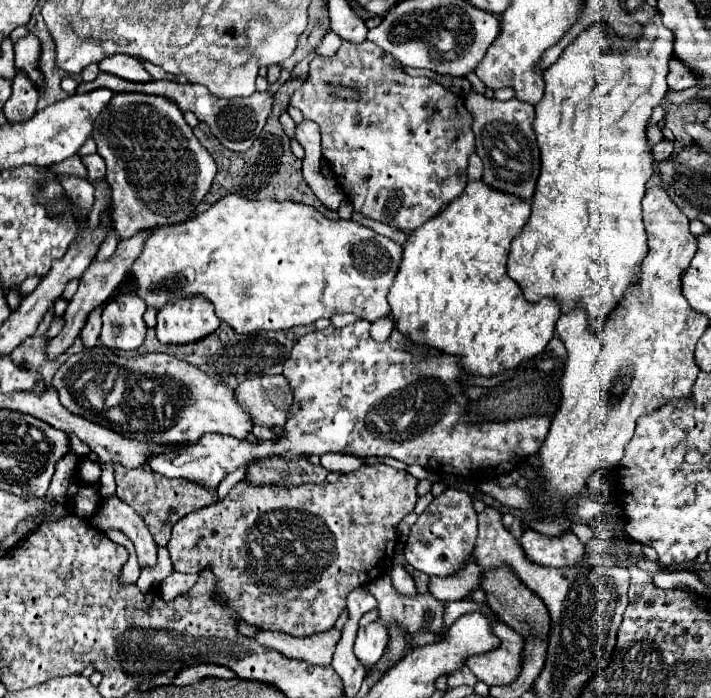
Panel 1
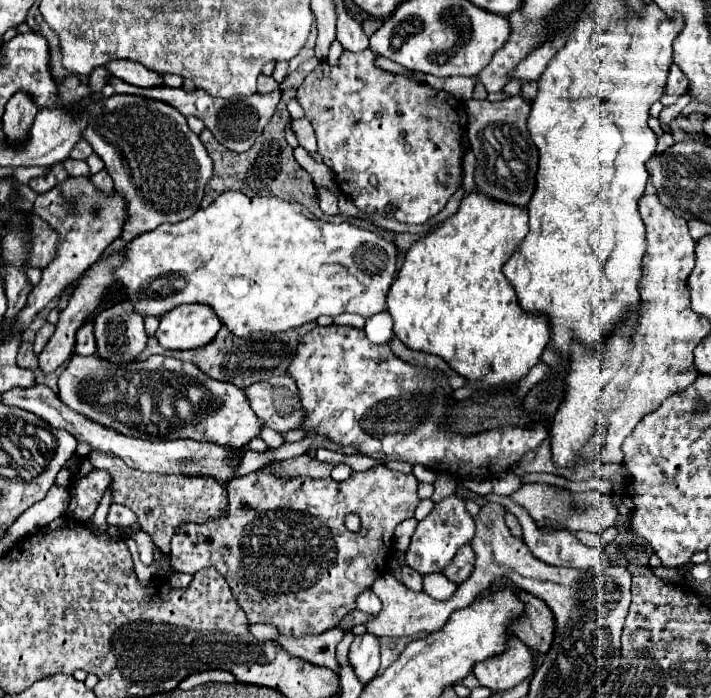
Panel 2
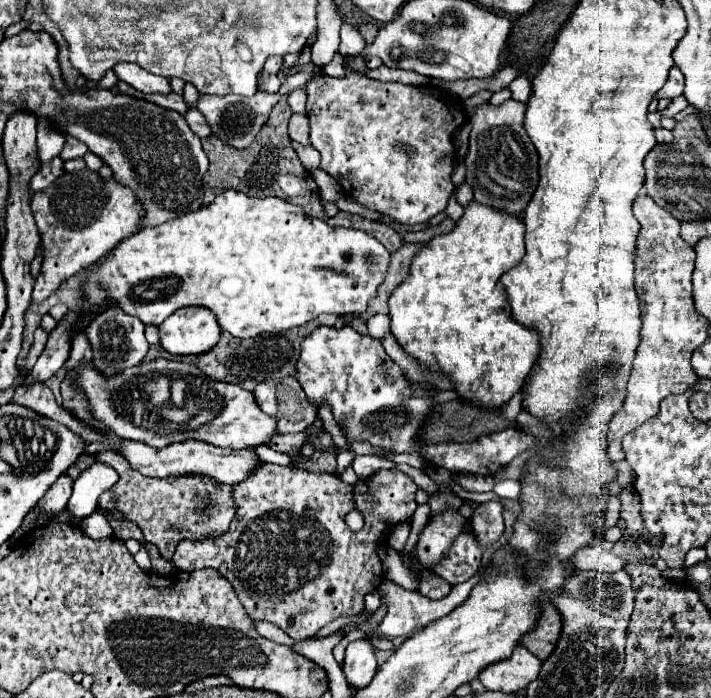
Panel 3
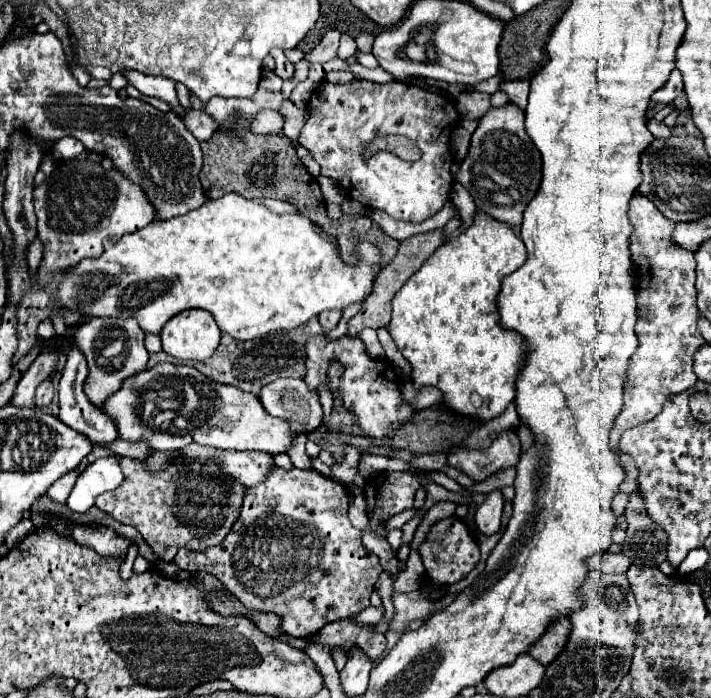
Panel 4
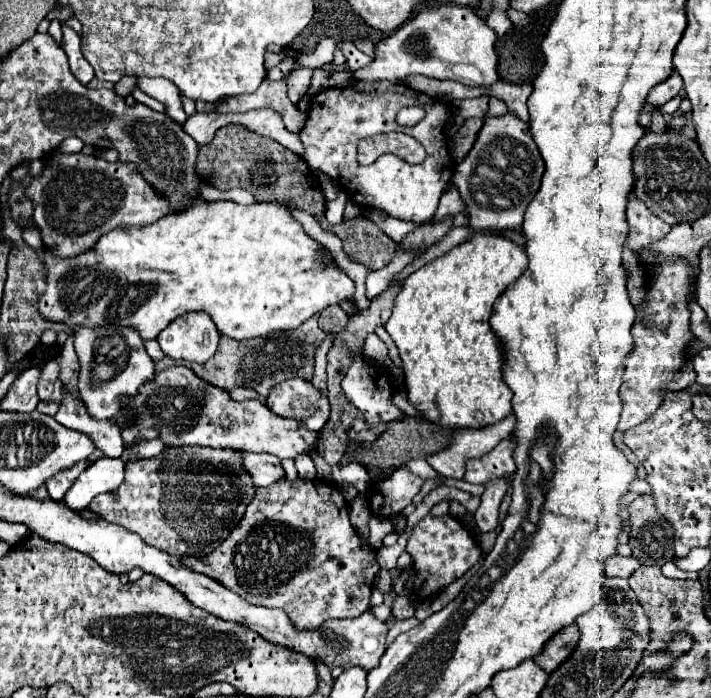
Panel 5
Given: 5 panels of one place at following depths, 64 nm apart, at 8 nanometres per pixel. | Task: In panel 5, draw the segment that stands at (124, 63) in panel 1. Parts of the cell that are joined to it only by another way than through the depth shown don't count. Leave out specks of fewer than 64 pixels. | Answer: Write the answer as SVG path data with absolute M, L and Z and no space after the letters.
M138 78L138 88L142 92L146 92L148 96L160 100L166 106L166 114L176 120L180 126L184 126L186 122L186 114L182 108L182 100L180 100L180 92L176 90L174 84L170 84L164 78Z

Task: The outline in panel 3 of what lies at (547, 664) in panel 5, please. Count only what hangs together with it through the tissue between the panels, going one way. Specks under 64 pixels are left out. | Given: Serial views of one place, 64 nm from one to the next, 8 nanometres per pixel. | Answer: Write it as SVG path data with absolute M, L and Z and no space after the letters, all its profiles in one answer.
M542 604L542 618L538 622L538 628L524 636L524 646L544 662L552 654L552 648L556 648L560 628L562 628L562 616L556 610L556 606Z

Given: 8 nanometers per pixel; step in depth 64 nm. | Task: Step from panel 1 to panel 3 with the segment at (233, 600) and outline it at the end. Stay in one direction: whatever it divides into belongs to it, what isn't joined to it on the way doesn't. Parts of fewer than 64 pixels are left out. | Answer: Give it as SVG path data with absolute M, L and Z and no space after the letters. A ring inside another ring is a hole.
M262 464L246 482L242 484L236 484L234 486L234 500L238 504L238 510L236 510L236 516L230 524L230 530L218 538L208 538L208 540L202 540L202 542L192 542L192 540L182 540L176 548L176 554L172 558L172 564L182 570L182 572L194 572L194 570L200 570L200 568L214 568L218 570L234 588L240 604L244 606L244 610L248 612L248 616L252 620L266 620L266 622L272 622L276 624L278 628L282 628L288 636L292 636L294 640L306 640L306 638L312 638L322 626L326 626L328 622L332 622L334 618L338 616L352 616L352 614L360 614L364 610L364 596L368 592L374 592L376 590L376 584L380 584L382 576L384 576L384 570L382 570L382 564L380 564L380 558L378 558L378 552L376 552L376 546L382 544L388 536L388 532L398 524L402 522L404 518L412 516L414 510L416 510L416 502L414 502L414 494L416 494L418 486L414 484L414 480L406 474L402 474L400 470L380 470L376 472L372 478L360 478L356 482L356 486L350 486L350 484L344 484L336 474L324 474L324 472L308 472L308 470L302 470L302 468L296 468L296 466L276 466L276 464ZM352 508L358 508L362 514L364 514L364 528L360 532L346 532L346 522L344 522L344 516L352 510Z

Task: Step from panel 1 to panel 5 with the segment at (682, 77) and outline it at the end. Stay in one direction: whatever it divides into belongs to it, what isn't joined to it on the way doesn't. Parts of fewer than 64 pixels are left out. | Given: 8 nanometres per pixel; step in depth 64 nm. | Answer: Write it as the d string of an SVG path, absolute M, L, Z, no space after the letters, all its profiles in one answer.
M676 70L670 74L670 78L666 78L664 82L656 84L656 88L652 88L652 92L648 94L648 100L646 104L652 104L652 106L664 106L670 98L674 98L678 92L682 90L682 80L680 76L676 74Z

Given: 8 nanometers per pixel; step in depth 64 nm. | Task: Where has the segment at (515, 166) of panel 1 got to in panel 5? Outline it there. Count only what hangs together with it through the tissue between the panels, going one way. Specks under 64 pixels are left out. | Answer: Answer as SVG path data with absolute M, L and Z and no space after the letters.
M508 112L500 118L486 118L486 124L480 130L474 148L468 152L464 162L458 164L458 168L452 176L452 182L460 190L460 196L468 208L470 226L474 230L498 230L498 228L500 230L508 230L508 228L514 230L514 228L522 226L524 212L540 188L542 174L544 174L544 160L534 144L530 124L522 122L512 112Z

